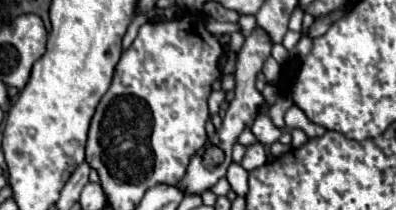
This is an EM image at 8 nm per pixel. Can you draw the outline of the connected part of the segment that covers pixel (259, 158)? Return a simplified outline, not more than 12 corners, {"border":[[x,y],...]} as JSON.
{"border":[[261,142],[247,146],[241,166],[245,170],[265,164],[265,146]]}

